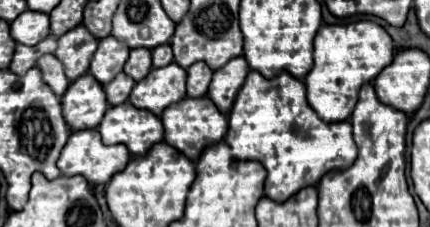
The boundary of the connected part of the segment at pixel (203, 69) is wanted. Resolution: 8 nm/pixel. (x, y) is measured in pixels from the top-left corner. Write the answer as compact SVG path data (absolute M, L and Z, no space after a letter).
M203 61L193 63L187 69L187 97L203 97L203 95L207 95L211 77L213 77L213 71L207 67L207 63L203 63Z

